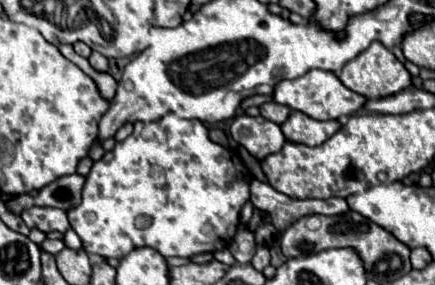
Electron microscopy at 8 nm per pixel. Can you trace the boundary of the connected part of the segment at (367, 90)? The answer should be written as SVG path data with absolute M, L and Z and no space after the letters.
M373 42L365 52L361 52L357 58L349 60L343 70L339 72L339 80L353 92L369 98L369 100L377 100L377 98L385 98L385 96L393 96L405 88L411 86L411 74L407 72L407 68L403 66L403 62L383 44Z

